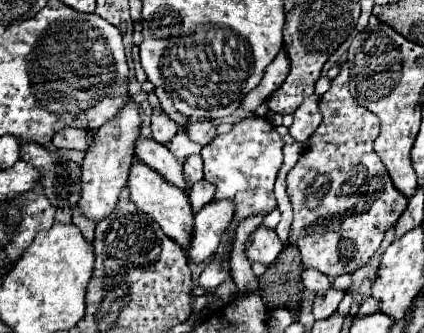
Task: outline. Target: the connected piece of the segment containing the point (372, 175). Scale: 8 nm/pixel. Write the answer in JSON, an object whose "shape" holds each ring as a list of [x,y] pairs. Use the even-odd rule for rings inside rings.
{"shape":[[[344,63],[340,65],[340,73],[332,79],[330,89],[320,97],[320,127],[310,135],[306,143],[308,147],[286,177],[288,197],[294,207],[294,221],[290,227],[288,243],[302,253],[304,267],[312,267],[328,277],[352,273],[358,267],[366,265],[374,251],[380,247],[384,233],[398,221],[408,205],[408,199],[392,185],[384,163],[372,149],[372,143],[378,137],[380,129],[378,117],[354,101],[348,91],[348,77],[348,65]]]}

